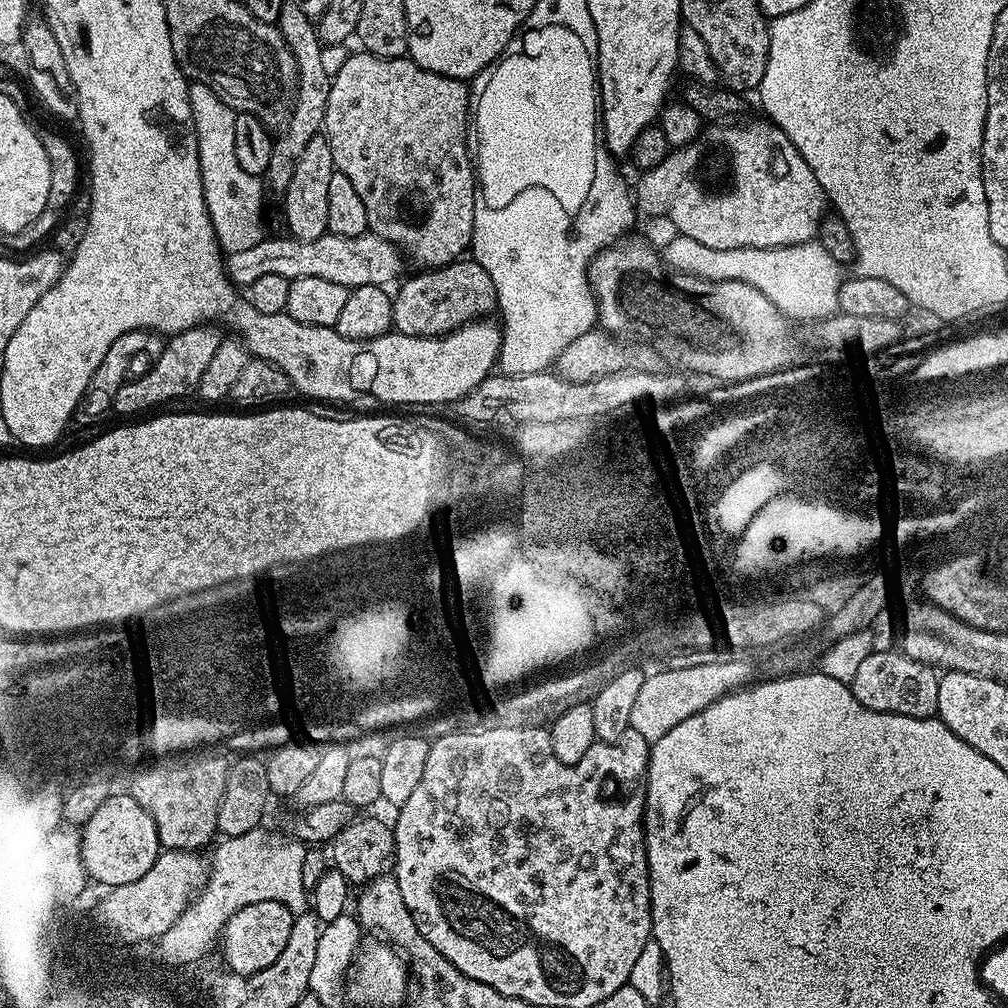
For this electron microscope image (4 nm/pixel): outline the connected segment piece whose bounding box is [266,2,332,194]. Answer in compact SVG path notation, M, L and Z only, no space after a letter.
M286 2L282 6L278 27L286 46L290 46L290 54L294 54L296 59L298 82L296 83L296 101L290 118L284 123L283 128L279 129L270 150L270 166L266 173L266 180L271 191L273 188L276 194L283 193L290 178L294 178L294 166L298 166L298 158L302 158L302 150L306 150L310 138L321 135L326 114L326 98L330 94L332 85L332 77L326 74L326 69L322 66L320 53L322 41L313 17L305 14L295 2Z

